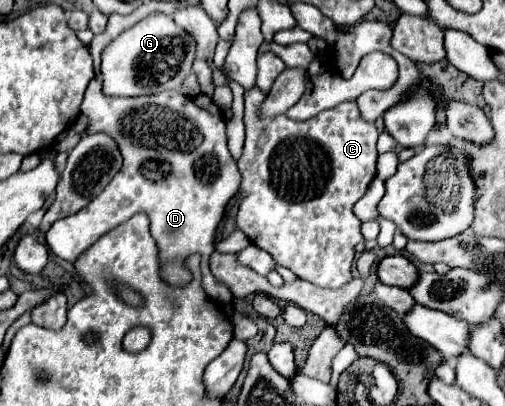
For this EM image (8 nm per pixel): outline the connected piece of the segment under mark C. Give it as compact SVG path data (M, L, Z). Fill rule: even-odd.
M259 86L245 90L245 116L243 116L243 122L245 122L245 128L247 128L247 138L245 138L243 156L237 162L239 172L243 176L243 180L241 180L241 204L239 204L239 212L237 212L237 228L243 230L245 236L255 246L269 252L277 264L283 264L285 268L289 268L299 278L303 278L303 280L307 280L307 282L311 282L315 286L323 286L323 288L341 288L345 282L351 280L351 264L353 264L353 258L355 258L355 244L363 242L361 220L355 216L353 206L357 204L357 200L361 200L365 196L371 180L375 178L375 164L377 164L377 148L375 148L375 144L377 144L377 136L379 136L377 128L375 128L375 124L369 124L369 122L365 122L361 118L359 108L357 108L355 102L343 102L343 104L339 104L339 106L335 106L331 110L323 110L315 118L309 118L309 120L303 120L303 122L291 120L287 116L277 116L273 122L269 122L269 124L265 124L261 128L261 120L257 118L257 110L259 110L263 98L265 98L265 94L261 92Z

